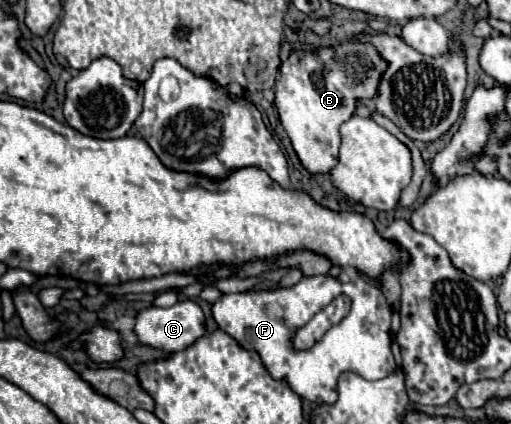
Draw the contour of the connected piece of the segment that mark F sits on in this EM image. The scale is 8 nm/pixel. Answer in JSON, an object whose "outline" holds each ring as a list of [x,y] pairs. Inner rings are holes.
{"outline":[[[314,276],[314,278],[302,278],[298,284],[290,286],[290,288],[280,288],[280,290],[266,290],[266,292],[240,292],[240,294],[224,294],[212,308],[214,320],[218,322],[218,326],[232,336],[234,340],[238,340],[238,344],[242,344],[242,348],[246,350],[254,350],[258,352],[264,368],[272,374],[274,380],[282,380],[286,382],[286,386],[290,390],[294,390],[300,398],[306,398],[314,404],[334,404],[338,398],[338,376],[342,372],[354,372],[366,380],[382,380],[386,376],[390,376],[396,368],[394,364],[394,356],[392,356],[392,348],[390,348],[390,318],[392,318],[392,310],[386,304],[384,294],[380,292],[380,286],[374,282],[364,280],[362,276],[356,278],[356,282],[348,282],[342,284],[336,278],[330,276]],[[346,294],[352,300],[352,308],[350,314],[340,320],[338,324],[334,324],[328,334],[324,334],[322,340],[318,340],[310,350],[294,350],[292,346],[292,338],[296,334],[298,328],[302,328],[304,324],[310,322],[310,318],[314,314],[318,314],[322,308],[326,308],[336,296]]]}

